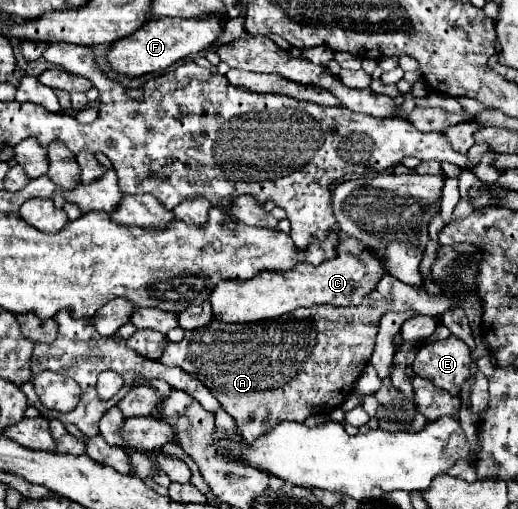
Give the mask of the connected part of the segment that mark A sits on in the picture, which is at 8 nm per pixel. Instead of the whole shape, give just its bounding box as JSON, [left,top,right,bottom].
[161,274,453,444]

